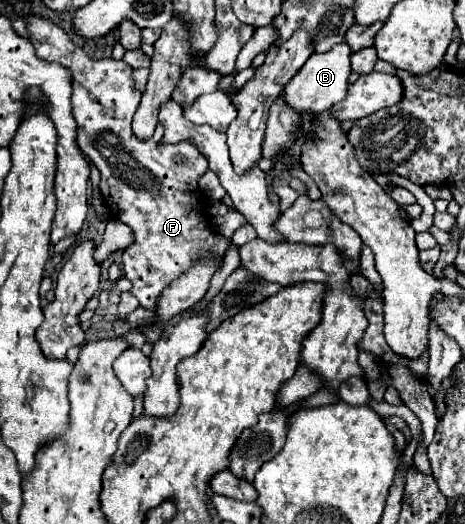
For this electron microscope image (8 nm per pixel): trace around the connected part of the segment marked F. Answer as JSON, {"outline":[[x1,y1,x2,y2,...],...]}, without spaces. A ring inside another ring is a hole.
{"outline":[[30,16,28,18,28,32,30,42,36,48,36,54,42,60,48,62,60,62,64,68,72,74,72,114,78,124,78,144,80,148,94,160,96,168,100,170,100,190,104,196,104,202,114,218,128,224,134,230,134,244,128,246,122,254,122,272,124,278,132,282,130,294,138,298,140,306,148,310,156,310,156,302,162,296,162,292,176,280,180,274,188,272,192,266,200,262,218,262,216,266,222,268,224,256,230,250,230,242,226,236,214,230,210,216,208,216,208,204,206,196,198,186,200,176,208,172,208,160,196,150,196,146,188,142,178,144,160,144,162,140,162,126,156,128,154,136,148,142,142,142,132,132,132,116,140,104,140,94,132,90,132,68,114,58,90,58,82,48,78,48,68,34,58,28,54,22]]}

